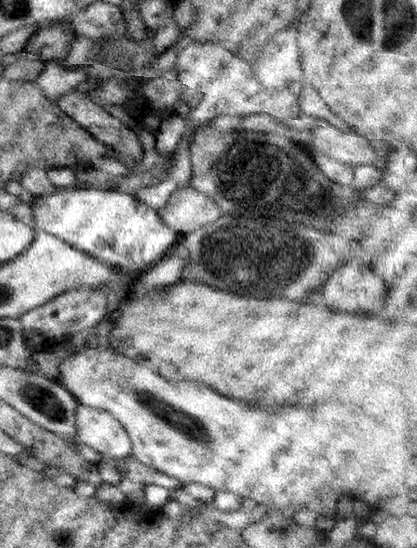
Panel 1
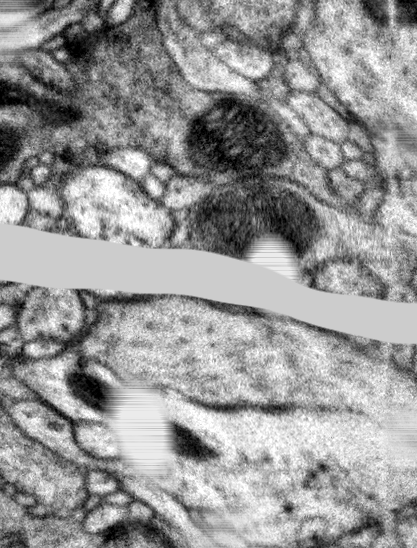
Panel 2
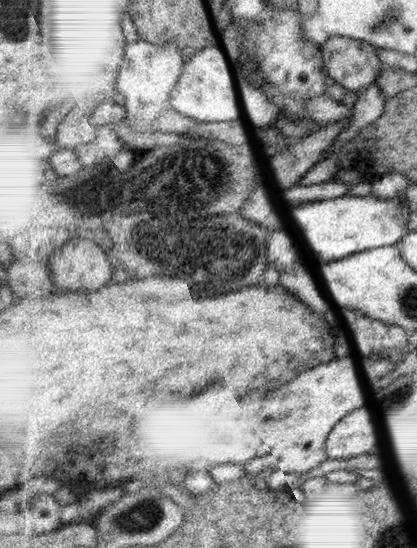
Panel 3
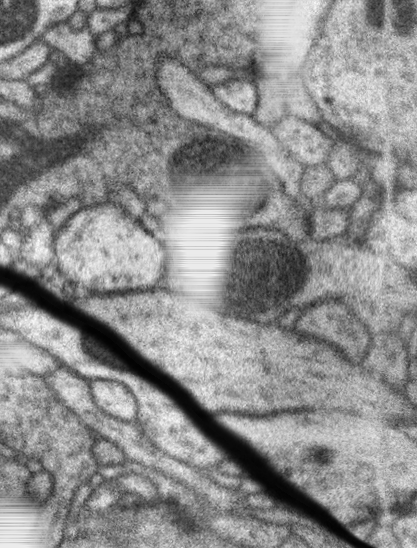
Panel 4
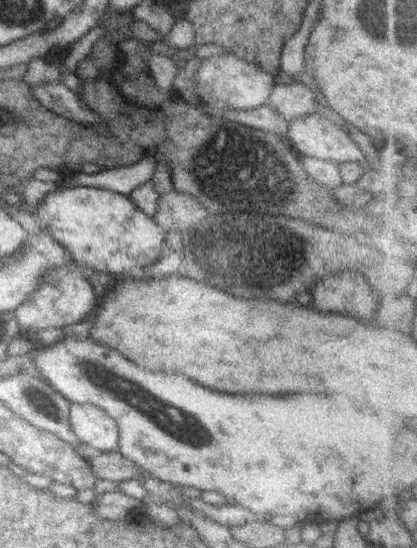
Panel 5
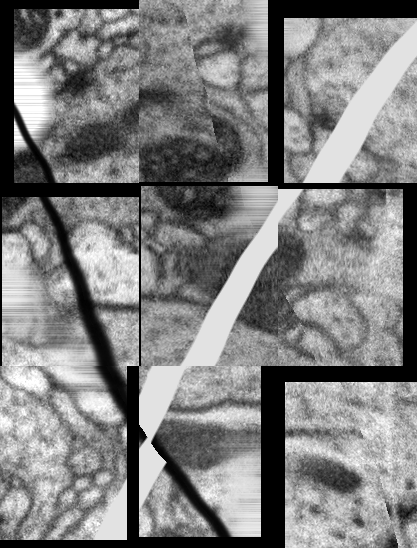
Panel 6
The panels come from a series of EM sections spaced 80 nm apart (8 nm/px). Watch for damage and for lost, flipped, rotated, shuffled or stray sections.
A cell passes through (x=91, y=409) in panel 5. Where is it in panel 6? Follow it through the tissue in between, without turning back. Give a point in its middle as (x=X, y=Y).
(x=103, y=407)

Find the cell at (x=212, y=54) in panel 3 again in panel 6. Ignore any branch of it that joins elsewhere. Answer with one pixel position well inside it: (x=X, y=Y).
(x=220, y=69)

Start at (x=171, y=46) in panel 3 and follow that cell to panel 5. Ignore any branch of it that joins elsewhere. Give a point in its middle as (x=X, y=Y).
(x=292, y=62)

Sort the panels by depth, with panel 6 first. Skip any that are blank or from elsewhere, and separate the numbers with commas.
6, 4, 2, 5, 1, 3

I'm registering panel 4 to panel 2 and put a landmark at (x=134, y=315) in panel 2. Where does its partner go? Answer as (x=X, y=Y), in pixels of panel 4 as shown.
(x=125, y=310)

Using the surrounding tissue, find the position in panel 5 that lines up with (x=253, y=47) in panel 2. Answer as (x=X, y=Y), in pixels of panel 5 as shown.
(x=250, y=69)

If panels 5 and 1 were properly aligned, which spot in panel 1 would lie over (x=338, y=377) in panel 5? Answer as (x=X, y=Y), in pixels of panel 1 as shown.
(x=351, y=380)

